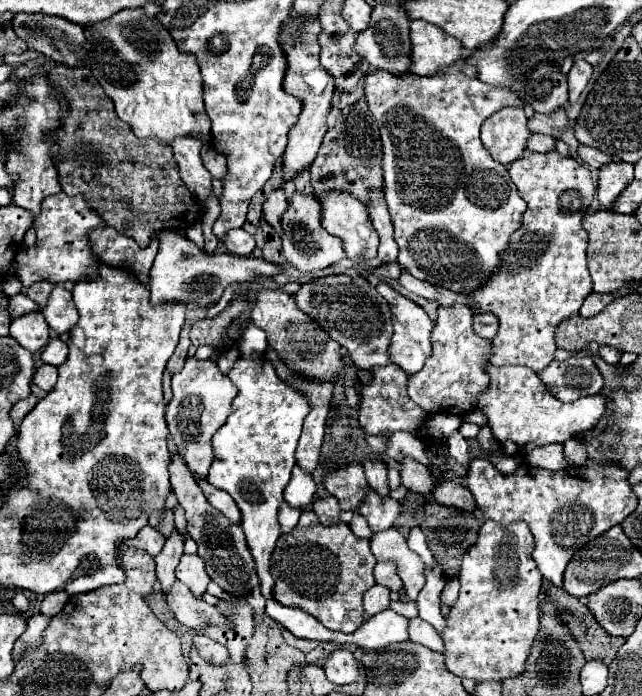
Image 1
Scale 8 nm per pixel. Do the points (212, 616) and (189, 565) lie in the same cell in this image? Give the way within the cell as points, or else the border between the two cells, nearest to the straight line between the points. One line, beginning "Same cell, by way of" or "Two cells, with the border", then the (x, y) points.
Two cells, with the border (177, 579), (180, 582), (183, 582), (189, 588), (189, 591), (192, 592), (192, 594), (197, 599), (201, 599)

